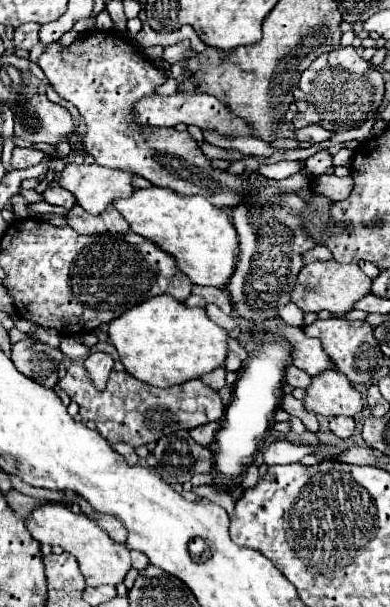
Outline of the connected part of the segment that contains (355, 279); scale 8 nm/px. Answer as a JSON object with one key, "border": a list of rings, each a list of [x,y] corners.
{"border":[[[337,260],[329,262],[311,262],[305,264],[297,276],[295,288],[291,290],[291,302],[295,302],[303,312],[321,312],[327,310],[335,316],[343,316],[353,310],[353,304],[367,296],[371,290],[371,278],[361,272],[357,264],[339,264]]]}

